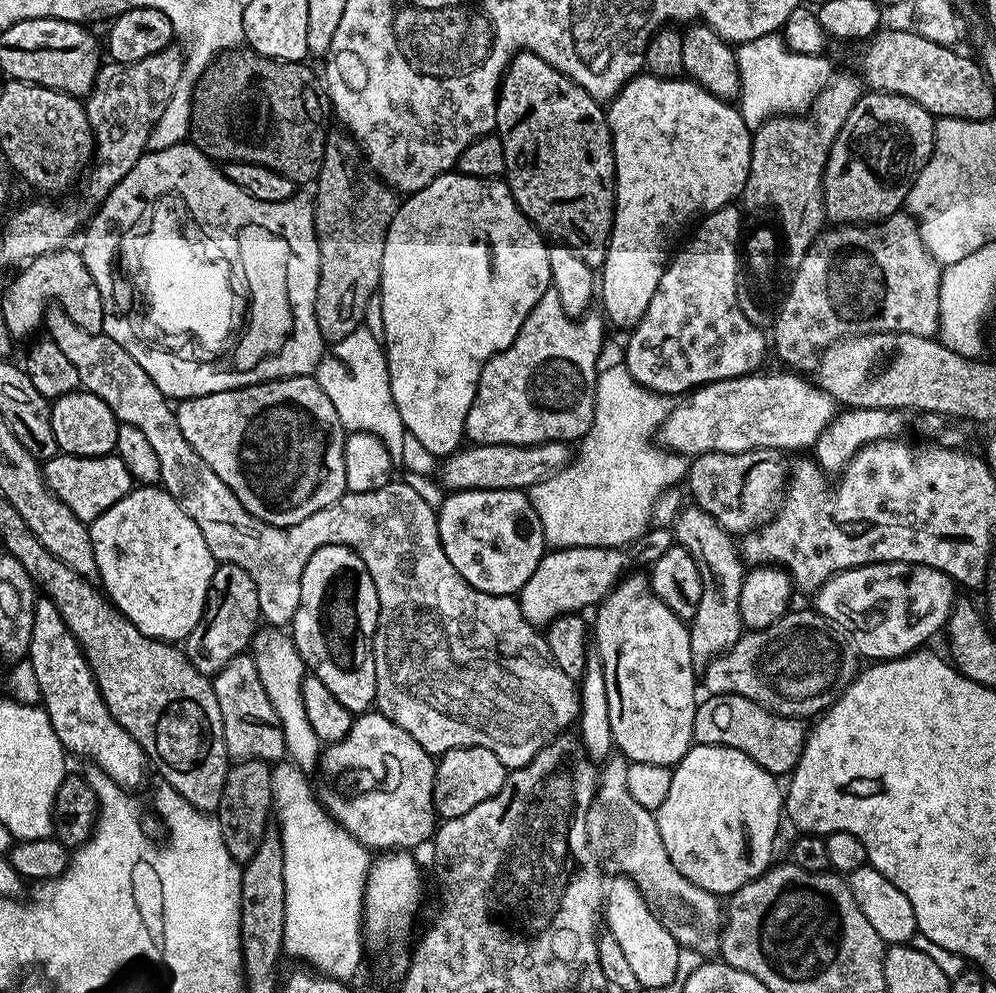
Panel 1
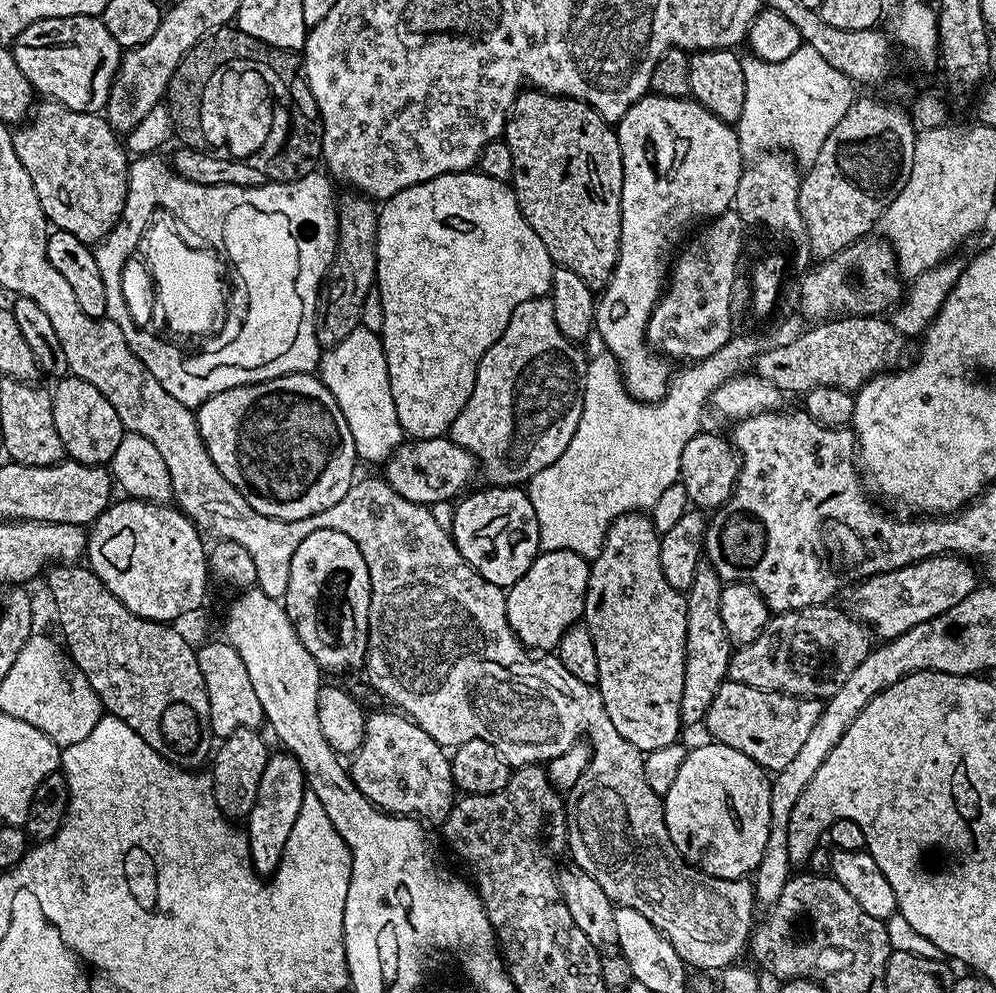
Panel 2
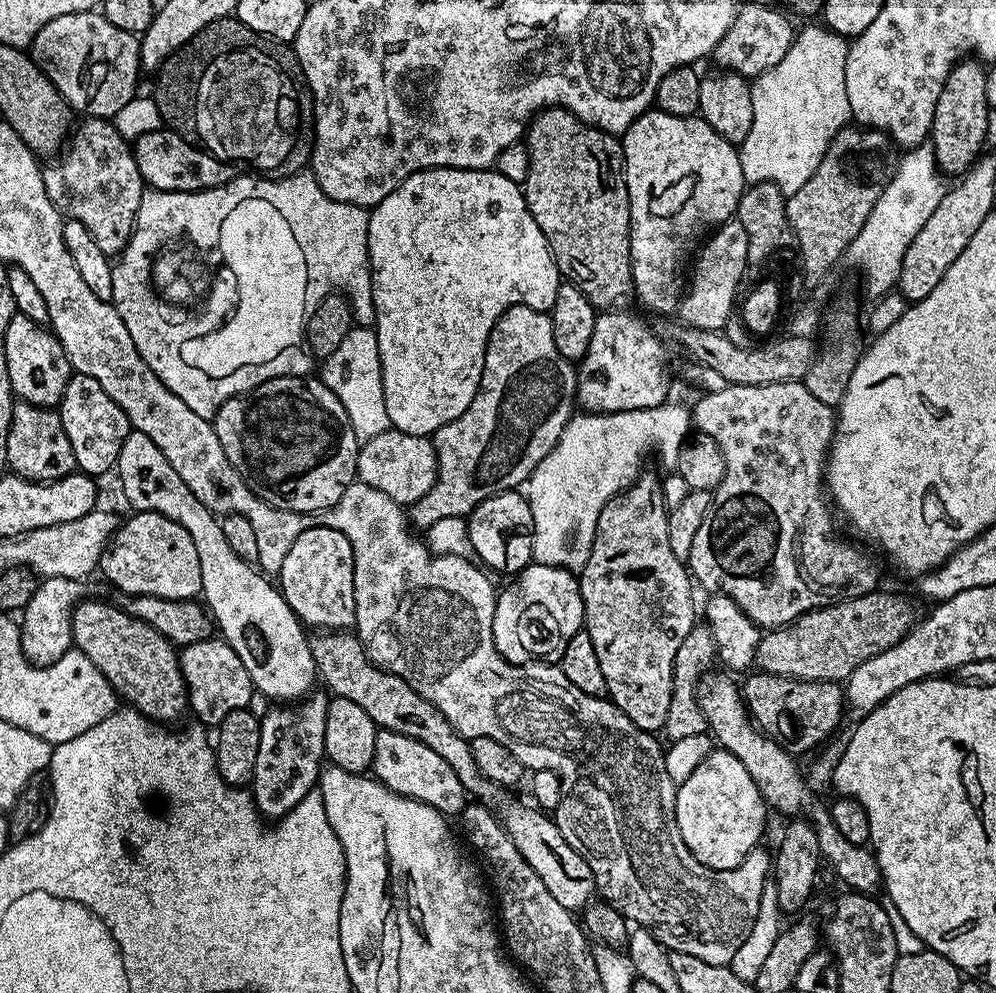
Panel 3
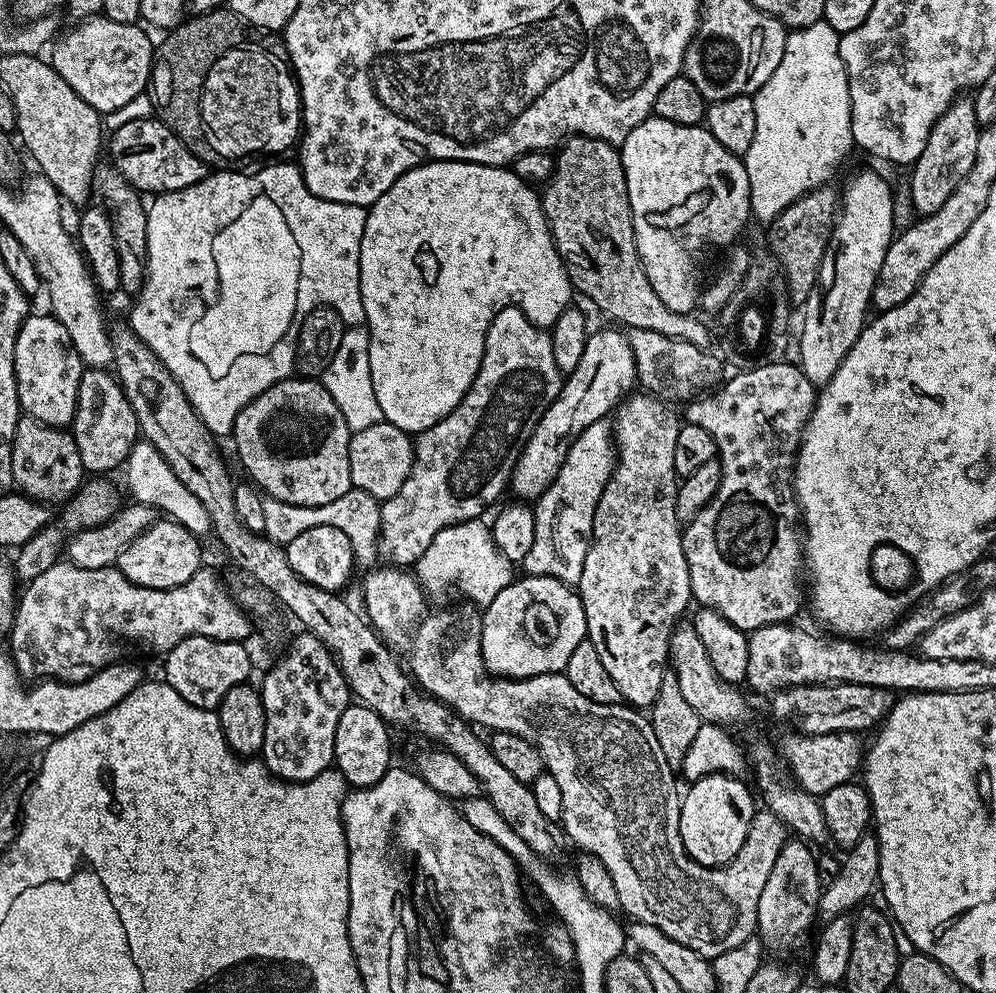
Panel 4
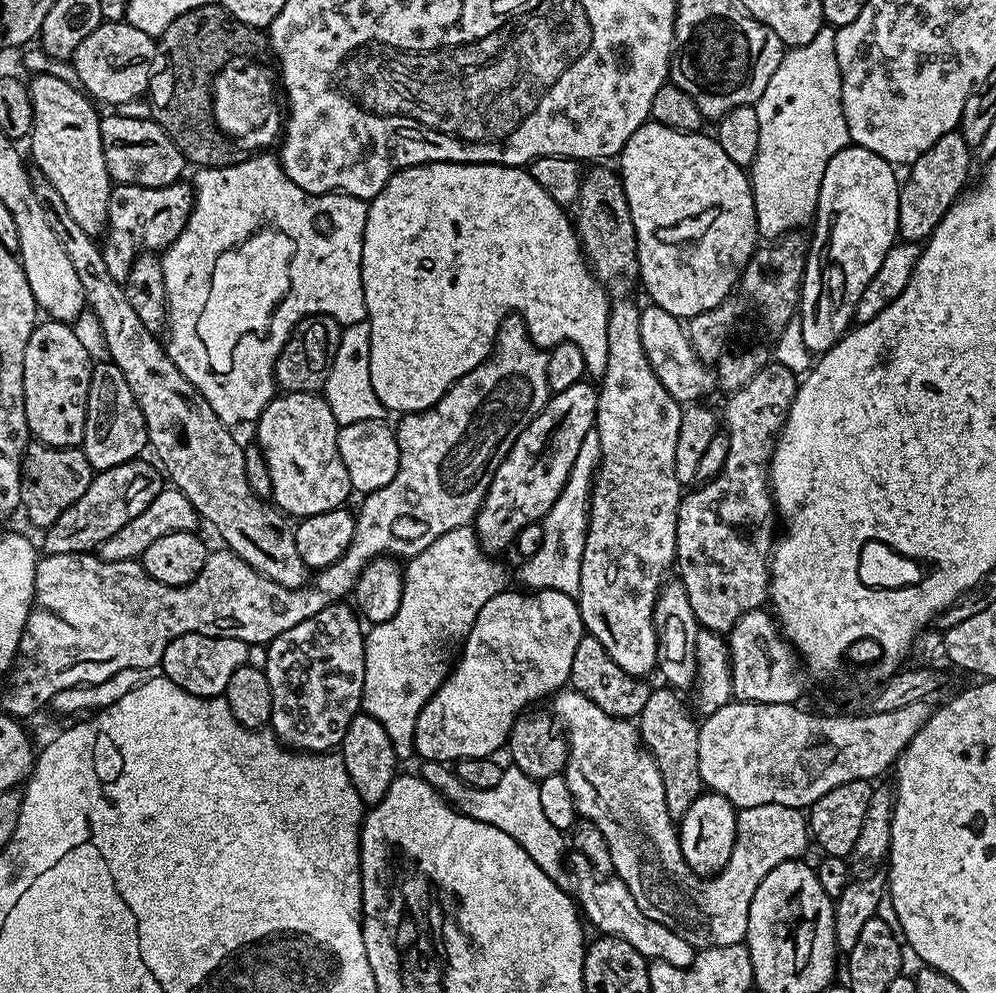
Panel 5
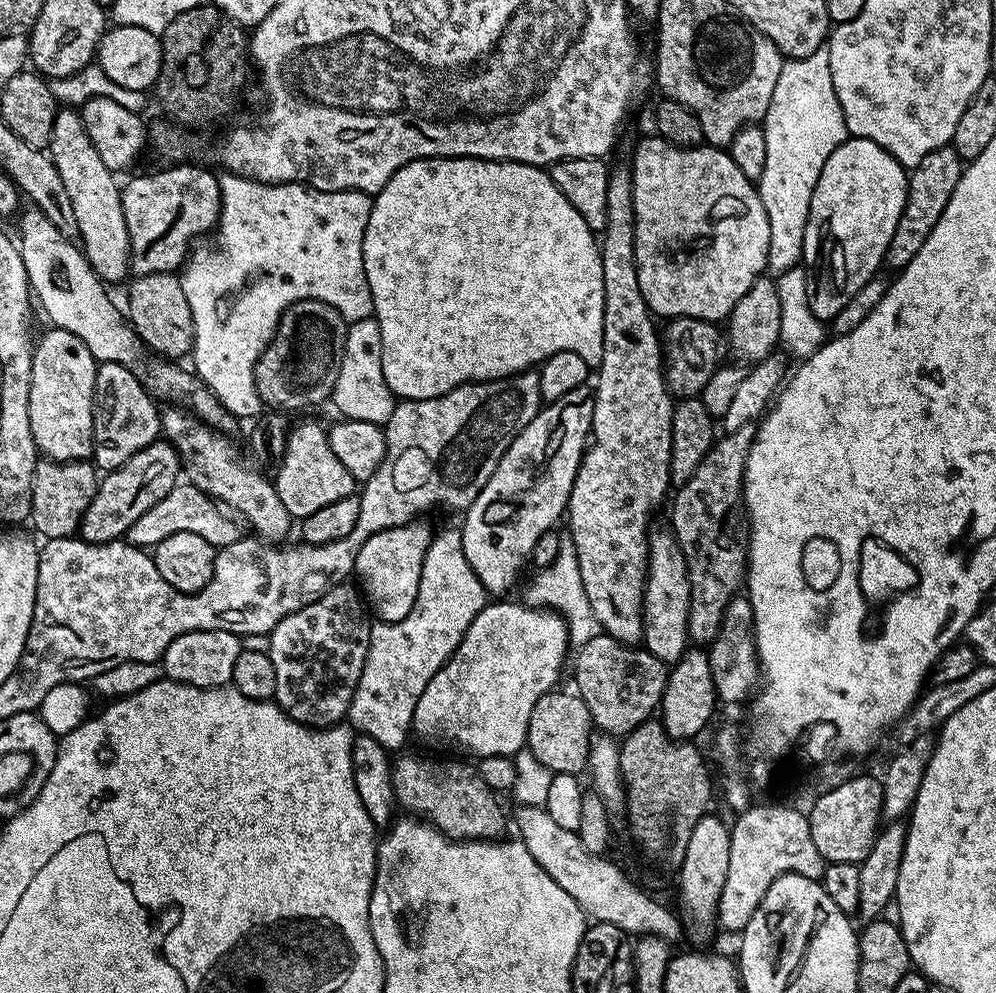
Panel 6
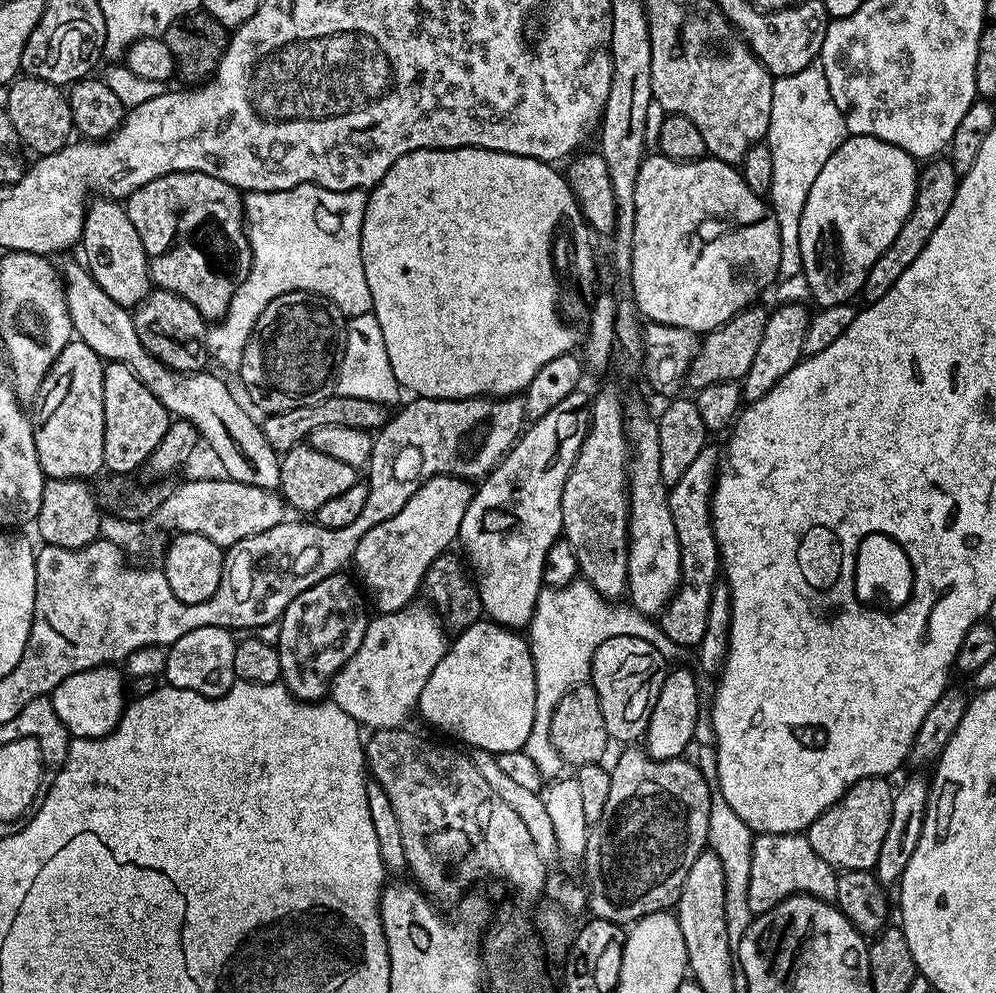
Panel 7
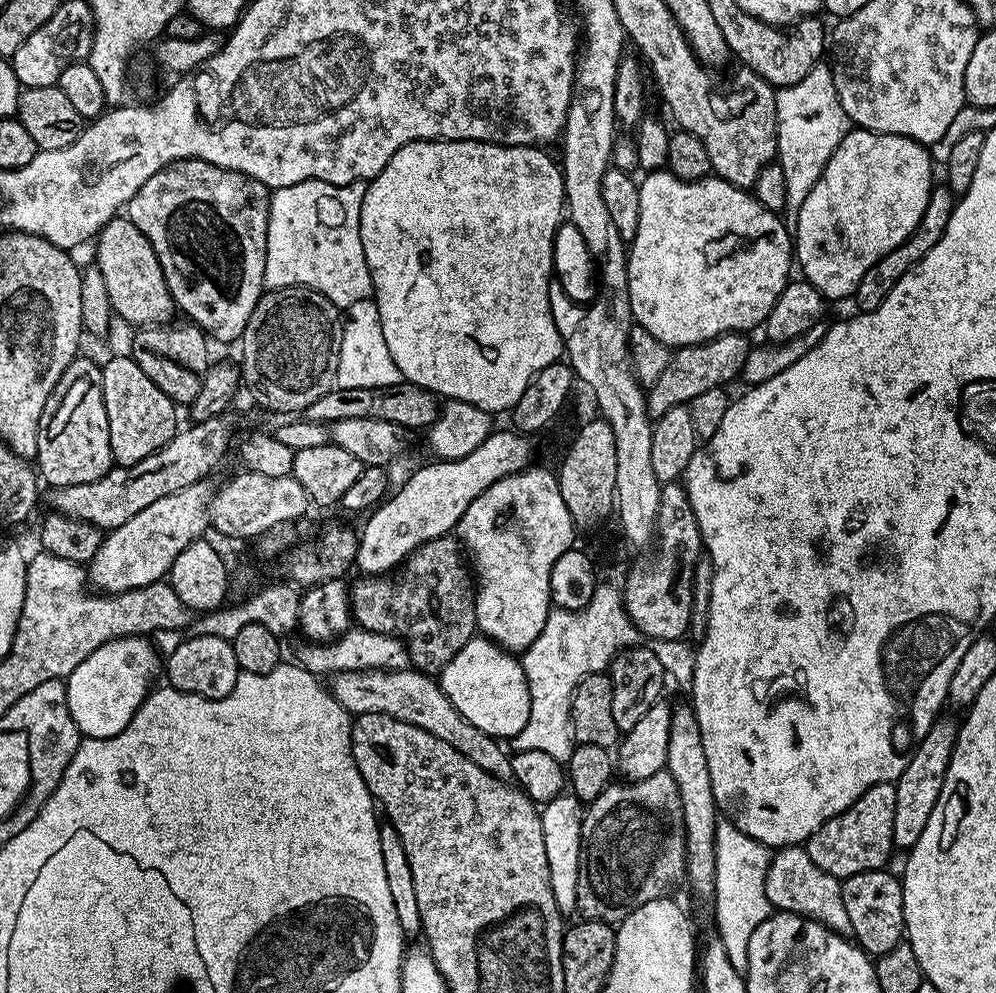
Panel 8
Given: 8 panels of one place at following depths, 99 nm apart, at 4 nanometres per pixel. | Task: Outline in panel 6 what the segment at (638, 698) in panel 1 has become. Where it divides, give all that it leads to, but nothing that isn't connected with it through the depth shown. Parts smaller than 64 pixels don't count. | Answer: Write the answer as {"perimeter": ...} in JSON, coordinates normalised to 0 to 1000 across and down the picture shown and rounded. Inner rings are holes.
{"perimeter":[[[630,164],[622,165],[619,169],[615,168],[610,174],[610,186],[608,187],[608,228],[604,235],[604,241],[601,243],[602,248],[602,259],[604,260],[604,288],[606,289],[606,323],[604,324],[604,365],[602,370],[596,379],[596,398],[598,404],[596,405],[596,421],[594,422],[594,433],[592,436],[592,446],[589,448],[588,454],[585,461],[582,463],[582,468],[580,469],[580,477],[576,481],[576,489],[572,493],[572,502],[570,503],[570,511],[568,513],[568,528],[570,524],[570,536],[569,539],[572,541],[576,554],[578,555],[578,561],[580,562],[580,574],[584,578],[584,590],[588,594],[588,602],[592,602],[592,614],[596,614],[596,622],[600,622],[603,633],[609,639],[615,640],[618,645],[623,645],[627,649],[638,650],[640,646],[646,641],[647,638],[647,587],[649,586],[649,578],[651,577],[651,542],[653,539],[653,531],[651,532],[651,527],[655,524],[655,515],[662,510],[663,507],[668,504],[673,495],[673,453],[675,452],[675,413],[677,410],[677,400],[674,395],[671,394],[671,387],[667,384],[667,364],[665,362],[665,338],[661,333],[661,326],[655,323],[655,314],[651,311],[651,302],[647,299],[647,294],[649,294],[648,287],[641,284],[641,272],[639,271],[639,217],[637,216],[637,191],[635,190],[635,170]]]}

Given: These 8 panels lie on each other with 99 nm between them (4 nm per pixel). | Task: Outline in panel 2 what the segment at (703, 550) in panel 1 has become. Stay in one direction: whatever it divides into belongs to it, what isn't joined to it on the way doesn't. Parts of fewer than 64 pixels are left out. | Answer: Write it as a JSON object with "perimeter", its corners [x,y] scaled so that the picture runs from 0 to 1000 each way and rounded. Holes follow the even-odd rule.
{"perimeter":[[[704,567],[697,578],[697,586],[692,590],[689,603],[689,655],[687,656],[687,691],[685,693],[685,711],[683,712],[684,730],[706,730],[709,719],[713,715],[713,707],[717,707],[717,699],[721,699],[721,691],[731,684],[731,668],[735,666],[737,650],[729,638],[729,630],[725,628],[725,594],[727,588],[714,568]]]}

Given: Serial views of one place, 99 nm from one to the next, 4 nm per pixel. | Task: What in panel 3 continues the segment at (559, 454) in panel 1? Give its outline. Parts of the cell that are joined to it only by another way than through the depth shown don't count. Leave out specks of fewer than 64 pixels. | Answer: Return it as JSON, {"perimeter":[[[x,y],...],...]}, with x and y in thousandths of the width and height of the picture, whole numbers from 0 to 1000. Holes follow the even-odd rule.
{"perimeter":[[[391,429],[380,441],[371,441],[361,448],[361,456],[357,458],[357,477],[360,486],[376,489],[376,493],[384,493],[396,506],[404,510],[419,508],[431,495],[438,484],[438,454],[433,442],[429,439],[417,439],[402,435]]]}

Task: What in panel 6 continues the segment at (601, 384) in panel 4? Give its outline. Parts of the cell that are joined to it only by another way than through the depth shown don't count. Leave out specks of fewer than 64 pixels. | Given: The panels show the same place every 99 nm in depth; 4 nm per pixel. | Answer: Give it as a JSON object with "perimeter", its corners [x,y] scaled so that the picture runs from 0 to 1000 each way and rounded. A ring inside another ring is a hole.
{"perimeter":[[[587,389],[580,393],[572,393],[572,397],[568,397],[565,401],[547,406],[542,416],[518,438],[516,445],[512,445],[496,477],[492,477],[492,485],[484,489],[480,502],[476,502],[474,509],[465,517],[466,530],[461,533],[464,553],[480,585],[495,601],[505,601],[502,600],[505,596],[510,596],[517,590],[522,575],[528,570],[531,571],[540,542],[555,535],[561,524],[563,527],[570,511],[576,481],[580,477],[582,463],[592,443],[597,404],[595,392]]]}

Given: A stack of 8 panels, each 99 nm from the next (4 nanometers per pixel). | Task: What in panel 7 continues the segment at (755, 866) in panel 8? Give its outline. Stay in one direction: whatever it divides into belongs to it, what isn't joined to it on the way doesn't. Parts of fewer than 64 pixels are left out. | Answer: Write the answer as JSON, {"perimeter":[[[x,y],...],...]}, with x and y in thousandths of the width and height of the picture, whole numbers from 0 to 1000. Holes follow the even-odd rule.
{"perimeter":[[[714,748],[702,751],[697,767],[709,784],[710,795],[713,796],[713,820],[710,821],[711,854],[721,860],[725,868],[727,884],[727,911],[730,914],[730,943],[736,953],[742,952],[749,937],[757,925],[757,920],[752,916],[751,896],[753,880],[753,864],[755,862],[755,848],[757,839],[754,834],[745,828],[745,824],[729,804],[726,803],[724,792],[721,788],[720,759],[718,750]]]}

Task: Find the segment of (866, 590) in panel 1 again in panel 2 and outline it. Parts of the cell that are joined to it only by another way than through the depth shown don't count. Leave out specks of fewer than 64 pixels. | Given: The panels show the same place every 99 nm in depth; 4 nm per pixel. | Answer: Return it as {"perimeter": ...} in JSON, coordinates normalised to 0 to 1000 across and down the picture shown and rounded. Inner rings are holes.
{"perimeter":[[[935,560],[917,568],[906,570],[902,574],[887,576],[856,588],[850,597],[849,612],[860,624],[873,630],[885,646],[897,645],[900,640],[910,638],[918,630],[926,626],[934,626],[942,622],[942,618],[950,618],[966,602],[979,596],[982,591],[977,565],[966,560]]]}

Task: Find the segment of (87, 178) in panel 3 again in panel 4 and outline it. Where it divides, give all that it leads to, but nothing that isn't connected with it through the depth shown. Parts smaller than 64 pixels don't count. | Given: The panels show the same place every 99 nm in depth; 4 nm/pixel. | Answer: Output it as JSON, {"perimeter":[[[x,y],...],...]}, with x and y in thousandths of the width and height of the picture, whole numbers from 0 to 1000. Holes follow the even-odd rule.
{"perimeter":[[[101,164],[92,176],[92,188],[95,196],[97,198],[100,196],[99,204],[112,220],[120,289],[126,295],[129,293],[130,296],[136,296],[145,287],[145,274],[149,270],[149,253],[147,252],[149,210],[146,202],[141,202],[144,201],[142,194],[133,189],[131,183],[111,164],[104,164]]]}

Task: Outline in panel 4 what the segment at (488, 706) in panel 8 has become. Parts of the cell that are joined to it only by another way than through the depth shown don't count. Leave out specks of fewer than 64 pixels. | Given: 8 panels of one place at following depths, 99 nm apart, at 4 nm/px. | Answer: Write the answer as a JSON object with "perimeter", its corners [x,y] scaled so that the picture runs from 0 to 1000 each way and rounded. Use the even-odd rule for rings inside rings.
{"perimeter":[[[527,579],[525,583],[526,584],[523,584],[523,582],[516,583],[514,588],[508,590],[484,616],[484,663],[491,677],[499,683],[527,685],[533,681],[543,681],[544,679],[552,679],[553,677],[565,678],[572,667],[572,659],[576,659],[577,653],[580,652],[580,647],[587,645],[590,639],[588,618],[586,617],[586,611],[582,605],[582,597],[575,589],[565,588],[560,582],[552,582],[551,580]]]}

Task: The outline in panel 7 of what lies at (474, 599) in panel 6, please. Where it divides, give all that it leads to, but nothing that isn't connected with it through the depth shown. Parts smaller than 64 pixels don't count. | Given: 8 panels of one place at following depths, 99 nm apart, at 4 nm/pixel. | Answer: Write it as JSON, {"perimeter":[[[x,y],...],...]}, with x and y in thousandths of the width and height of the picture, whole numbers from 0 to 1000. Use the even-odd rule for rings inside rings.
{"perimeter":[[[420,609],[374,621],[363,651],[333,684],[332,706],[366,734],[378,736],[407,730],[412,717],[421,710],[424,692],[449,657],[445,625],[431,609]]]}

